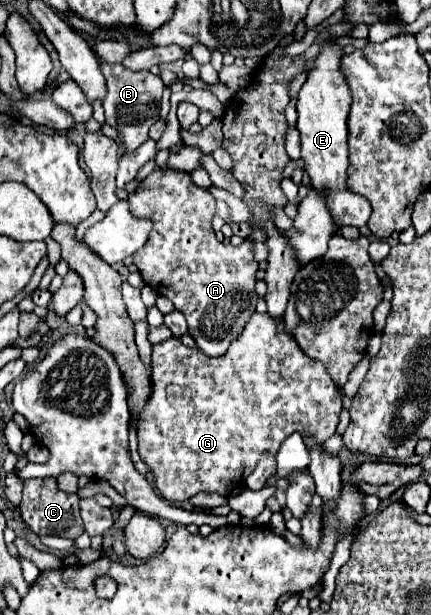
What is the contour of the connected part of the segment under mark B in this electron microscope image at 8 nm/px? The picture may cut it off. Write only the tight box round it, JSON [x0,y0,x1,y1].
[100,62,164,152]

